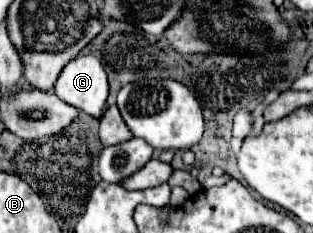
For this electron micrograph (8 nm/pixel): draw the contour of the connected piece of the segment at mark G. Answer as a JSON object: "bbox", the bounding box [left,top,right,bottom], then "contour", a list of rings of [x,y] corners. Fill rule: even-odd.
{"bbox":[54,55,108,117],"contour":[[[82,55],[68,61],[56,79],[54,93],[84,113],[98,117],[108,97],[108,79],[98,57]]]}

